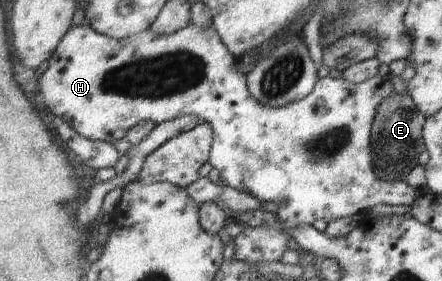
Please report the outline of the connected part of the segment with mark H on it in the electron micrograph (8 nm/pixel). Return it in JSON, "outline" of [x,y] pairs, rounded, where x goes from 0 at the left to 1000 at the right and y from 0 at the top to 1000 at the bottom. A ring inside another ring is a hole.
{"outline":[[[192,60],[188,82],[176,93],[165,93],[156,107],[156,121],[140,139],[133,157],[127,192],[111,214],[104,263],[95,270],[95,335],[113,377],[113,391],[127,406],[127,413],[140,416],[176,477],[183,477],[190,491],[210,502],[240,502],[249,512],[262,512],[267,498],[281,495],[292,477],[294,463],[310,448],[310,441],[328,438],[330,431],[348,431],[353,441],[414,416],[416,409],[443,406],[455,413],[462,438],[475,441],[482,456],[482,498],[477,537],[477,559],[473,577],[482,598],[491,598],[500,612],[502,633],[514,648],[520,665],[543,673],[559,683],[563,694],[577,698],[586,715],[615,719],[629,726],[633,740],[624,754],[624,765],[633,772],[640,790],[636,811],[627,808],[568,808],[548,819],[538,840],[529,847],[529,911],[543,925],[586,943],[588,936],[613,936],[615,929],[631,929],[643,904],[643,890],[652,883],[647,861],[652,861],[654,836],[649,819],[667,808],[676,797],[710,797],[715,783],[733,783],[740,797],[756,790],[756,783],[781,779],[810,754],[826,754],[837,747],[842,733],[855,733],[855,726],[880,726],[882,733],[932,733],[941,708],[952,694],[943,683],[919,637],[896,644],[873,644],[862,637],[848,612],[848,584],[842,548],[842,466],[846,456],[846,431],[855,399],[855,381],[869,356],[873,356],[887,331],[891,331],[891,306],[882,292],[882,278],[869,285],[860,270],[839,278],[821,295],[799,295],[787,281],[744,278],[735,274],[719,288],[710,327],[688,349],[688,356],[654,370],[638,384],[615,384],[595,370],[588,370],[566,327],[559,270],[548,263],[532,231],[536,217],[534,199],[509,160],[509,149],[493,121],[491,100],[480,85],[471,100],[457,100],[452,89],[430,82],[421,89],[412,107],[391,114],[382,125],[362,125],[344,103],[328,107],[317,121],[296,128],[287,139],[260,139],[229,114],[219,103],[210,103],[206,85]]]}

